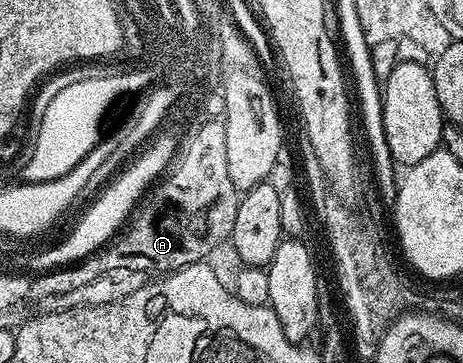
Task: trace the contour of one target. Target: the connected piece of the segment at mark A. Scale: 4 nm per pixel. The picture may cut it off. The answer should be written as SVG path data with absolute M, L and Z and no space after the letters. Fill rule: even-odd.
M208 118L205 121L205 124L198 125L196 129L192 128L184 136L170 171L144 194L120 231L106 245L84 259L37 275L37 280L32 280L30 284L31 299L42 302L51 296L67 294L70 290L94 282L94 278L102 278L102 274L110 274L110 270L138 270L145 274L177 272L179 268L207 261L208 255L223 240L225 243L231 237L240 196L234 182L230 182L230 166L226 162L226 130L219 119Z

